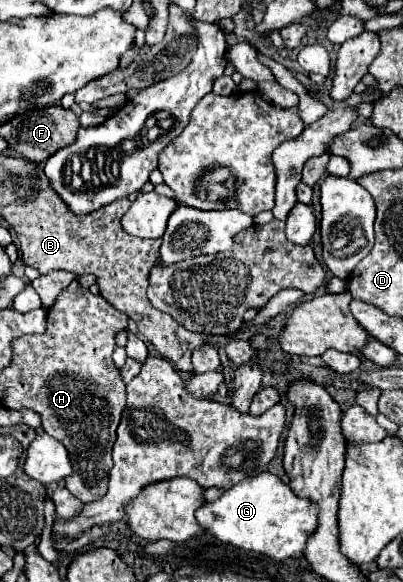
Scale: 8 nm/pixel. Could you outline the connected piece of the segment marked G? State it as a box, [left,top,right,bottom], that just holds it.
[196,472,318,560]

